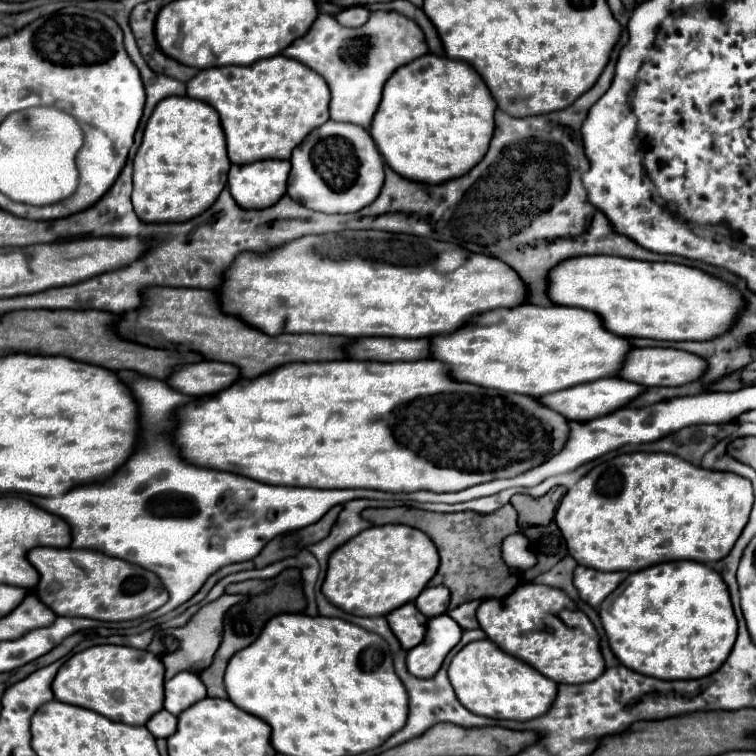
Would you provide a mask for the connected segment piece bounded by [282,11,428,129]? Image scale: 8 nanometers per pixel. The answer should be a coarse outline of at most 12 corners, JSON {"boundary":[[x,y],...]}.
{"boundary":[[398,11],[356,29],[320,13],[282,55],[332,93],[330,119],[372,123],[390,73],[426,53]]}

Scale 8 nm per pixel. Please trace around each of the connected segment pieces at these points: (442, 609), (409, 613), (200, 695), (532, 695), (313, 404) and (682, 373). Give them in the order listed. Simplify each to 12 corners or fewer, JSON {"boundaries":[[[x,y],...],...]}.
{"boundaries":[[[426,587],[414,603],[426,617],[446,613],[450,591]],[[406,603],[386,615],[408,651],[422,643],[428,619]],[[196,673],[166,681],[164,709],[180,715],[206,697]],[[490,639],[454,655],[448,677],[468,711],[528,721],[558,683]],[[442,361],[290,363],[178,411],[270,485],[462,491],[568,419]],[[632,349],[618,377],[644,387],[700,379],[706,361],[678,349]]]}

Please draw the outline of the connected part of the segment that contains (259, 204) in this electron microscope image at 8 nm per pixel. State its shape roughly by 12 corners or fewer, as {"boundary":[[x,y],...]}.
{"boundary":[[290,161],[230,165],[238,205],[262,209],[286,193]]}

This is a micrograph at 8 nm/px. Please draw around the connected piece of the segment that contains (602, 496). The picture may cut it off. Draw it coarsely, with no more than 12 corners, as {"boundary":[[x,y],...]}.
{"boundary":[[666,453],[596,465],[560,501],[578,565],[718,561],[752,483]]}

